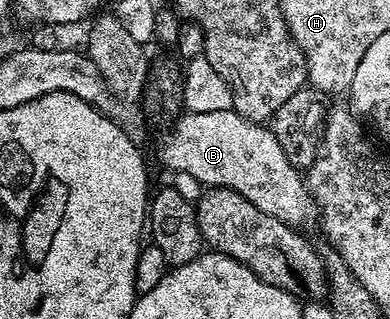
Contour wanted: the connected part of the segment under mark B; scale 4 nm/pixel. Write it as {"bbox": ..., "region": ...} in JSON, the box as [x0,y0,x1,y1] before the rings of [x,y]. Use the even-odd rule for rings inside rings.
{"bbox":[157,109,318,228],"region":[[[234,109],[185,112],[173,124],[173,130],[166,132],[157,150],[169,172],[191,172],[202,187],[222,186],[239,192],[247,196],[255,208],[267,212],[267,216],[275,216],[294,228],[305,228],[308,222],[318,221],[317,205],[309,194],[302,171],[287,160],[268,125],[247,120]]]}

